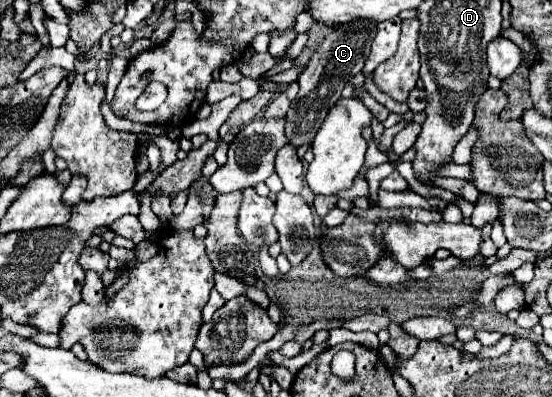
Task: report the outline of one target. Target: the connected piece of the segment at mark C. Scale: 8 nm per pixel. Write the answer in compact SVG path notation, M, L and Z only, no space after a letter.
M354 20L354 22L338 26L332 34L328 34L324 38L322 46L312 56L308 68L298 78L300 92L292 100L290 110L286 114L286 138L290 140L288 142L290 146L300 148L300 146L310 144L314 140L314 136L316 136L320 124L324 122L328 110L340 98L344 84L348 80L352 80L364 68L374 32L376 32L376 22L374 20Z

